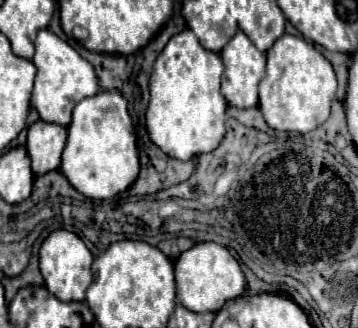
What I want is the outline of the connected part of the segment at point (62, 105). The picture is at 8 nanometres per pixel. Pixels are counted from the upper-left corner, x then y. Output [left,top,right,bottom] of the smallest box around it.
[32,29,100,127]

